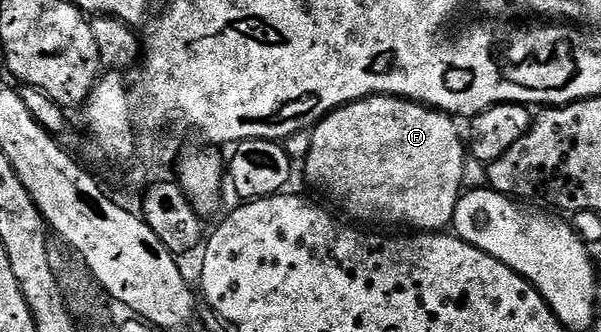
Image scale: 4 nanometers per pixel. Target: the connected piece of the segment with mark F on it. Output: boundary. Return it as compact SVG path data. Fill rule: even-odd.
M371 96L369 99L358 100L338 108L328 116L324 116L320 124L310 129L311 149L305 161L307 180L319 192L324 192L339 208L344 208L355 220L364 220L367 224L400 224L400 229L414 230L419 234L439 234L452 227L455 219L455 207L461 195L463 183L463 161L465 159L465 140L459 137L455 129L456 121L446 112L436 112L435 109L417 104L413 100L405 100L397 96Z

